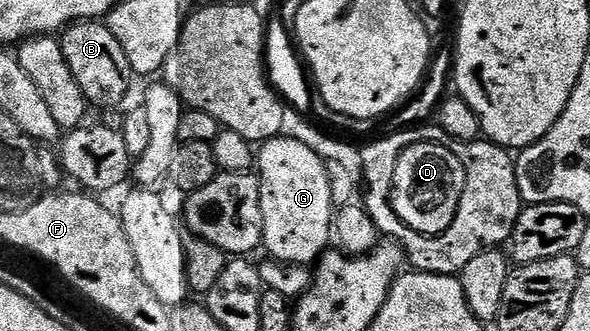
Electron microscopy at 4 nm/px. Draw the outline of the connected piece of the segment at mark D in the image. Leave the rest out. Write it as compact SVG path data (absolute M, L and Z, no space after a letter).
M417 142L415 144L411 144L400 154L396 161L394 162L395 171L393 173L393 185L391 181L391 190L389 193L389 202L392 209L392 212L405 223L405 227L410 230L414 231L419 234L423 234L427 237L436 237L441 236L442 233L445 233L447 230L450 229L451 223L454 222L458 213L460 213L460 205L462 201L463 191L466 189L466 183L468 181L468 166L467 163L462 160L460 154L455 150L449 149L445 145L441 145L440 142Z

